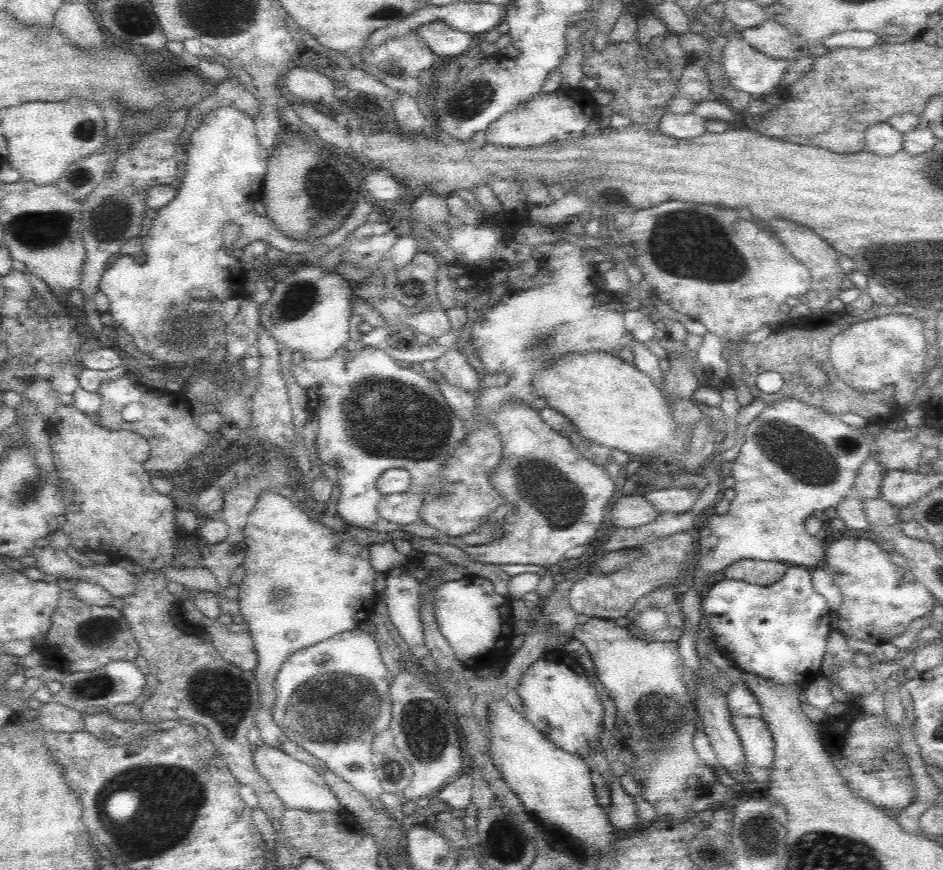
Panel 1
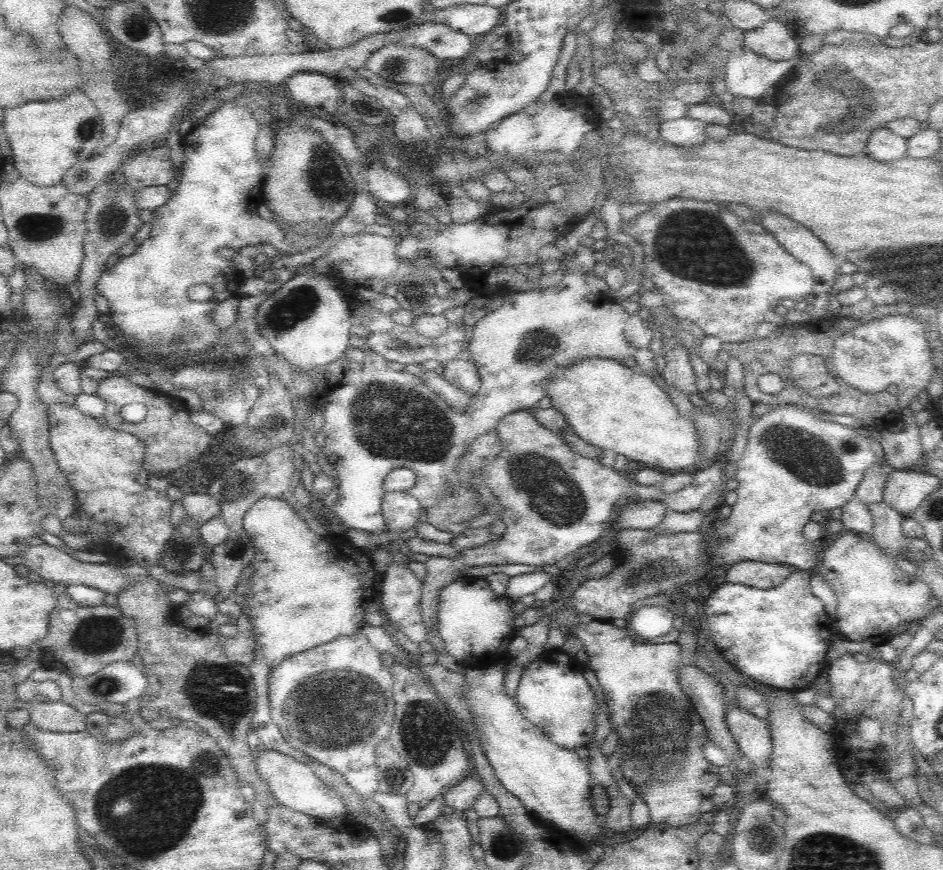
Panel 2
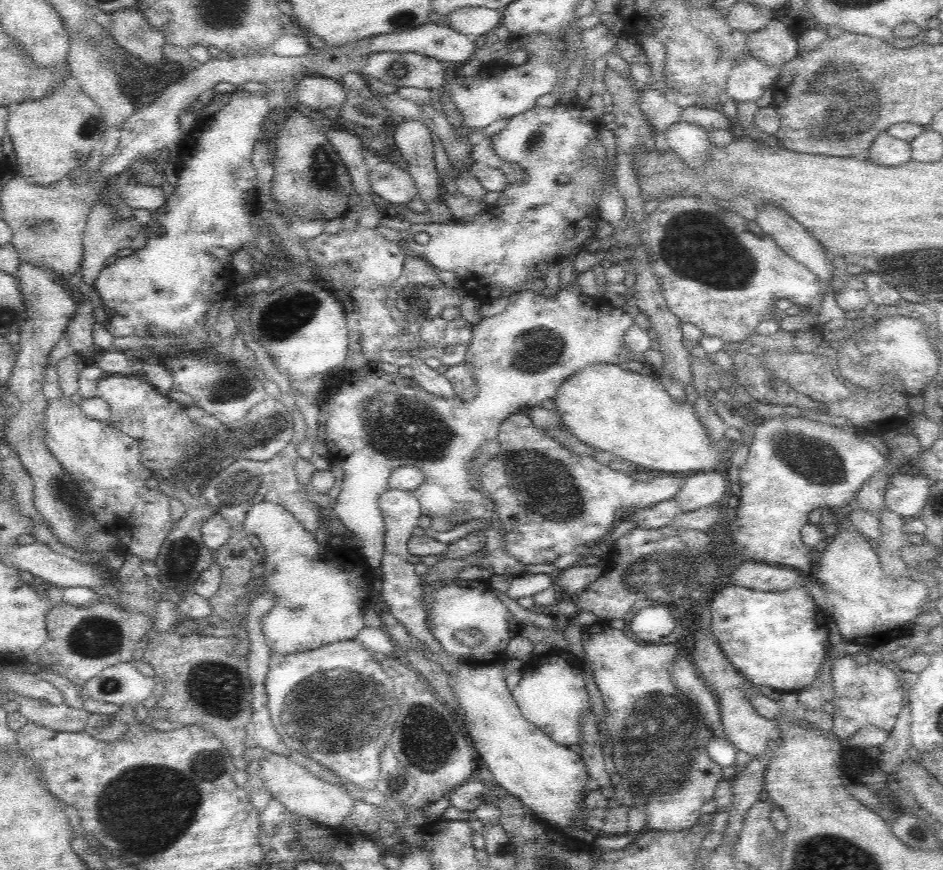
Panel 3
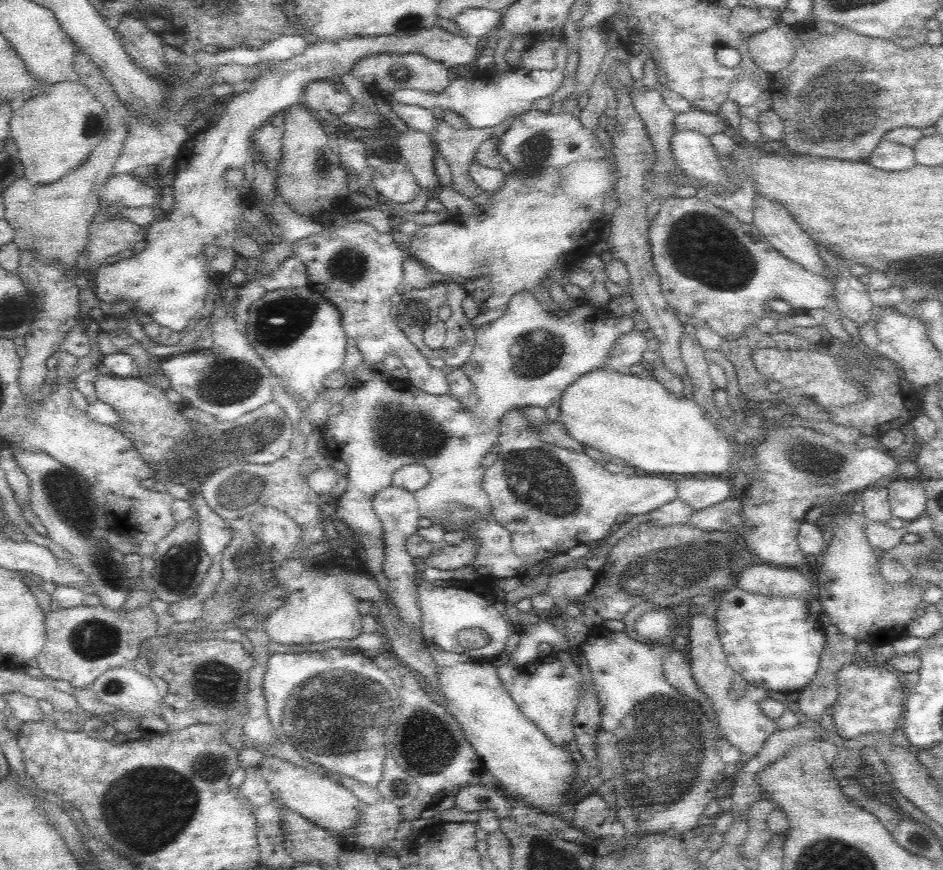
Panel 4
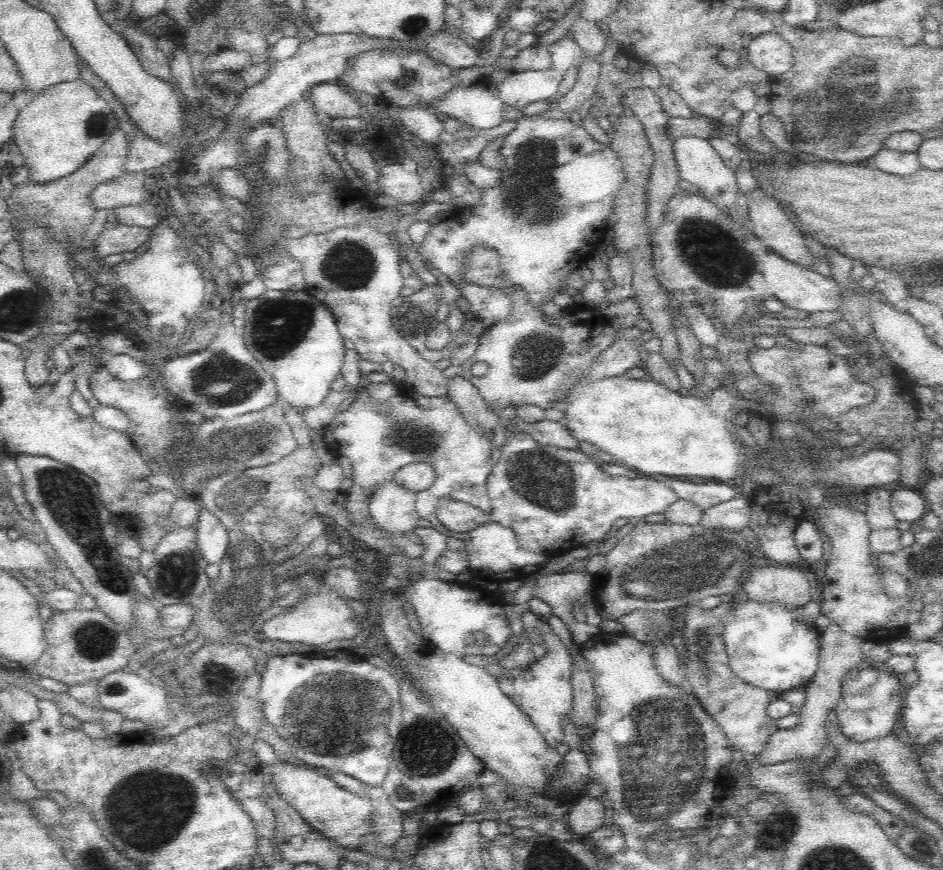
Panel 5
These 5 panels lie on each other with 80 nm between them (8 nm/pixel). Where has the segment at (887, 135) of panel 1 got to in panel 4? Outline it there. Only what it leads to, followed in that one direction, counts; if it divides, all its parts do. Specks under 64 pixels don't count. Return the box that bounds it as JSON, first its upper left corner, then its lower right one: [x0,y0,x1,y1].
[867,139,917,170]

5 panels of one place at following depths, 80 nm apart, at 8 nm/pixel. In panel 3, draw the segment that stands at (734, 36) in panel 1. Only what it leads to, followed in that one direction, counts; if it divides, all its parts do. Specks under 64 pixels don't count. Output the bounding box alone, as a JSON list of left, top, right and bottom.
[724,55,781,103]

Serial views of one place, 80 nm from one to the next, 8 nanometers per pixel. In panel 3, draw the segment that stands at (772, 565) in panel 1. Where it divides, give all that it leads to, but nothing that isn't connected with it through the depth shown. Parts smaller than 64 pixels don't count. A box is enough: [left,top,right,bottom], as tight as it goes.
[732,562,803,592]

